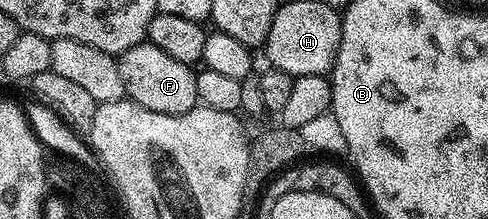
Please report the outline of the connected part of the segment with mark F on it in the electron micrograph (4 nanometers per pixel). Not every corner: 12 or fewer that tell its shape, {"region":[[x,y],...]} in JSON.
{"region":[[145,40],[118,54],[124,94],[161,115],[199,104],[196,70]]}

